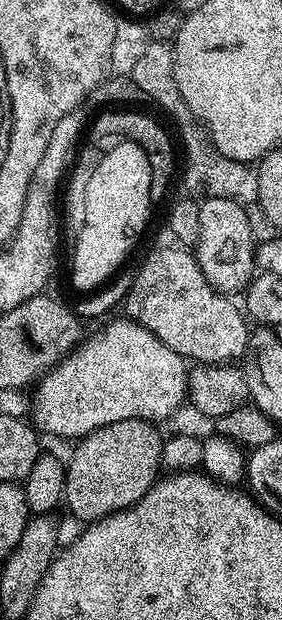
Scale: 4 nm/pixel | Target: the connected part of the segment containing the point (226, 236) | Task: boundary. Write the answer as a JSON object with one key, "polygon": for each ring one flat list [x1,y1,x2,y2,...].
{"polygon":[[213,197,199,203,201,213,201,237,193,248,193,254,199,261,199,268,217,291,232,293,246,288,256,270,257,238,251,232,251,219,242,202,237,199]]}

